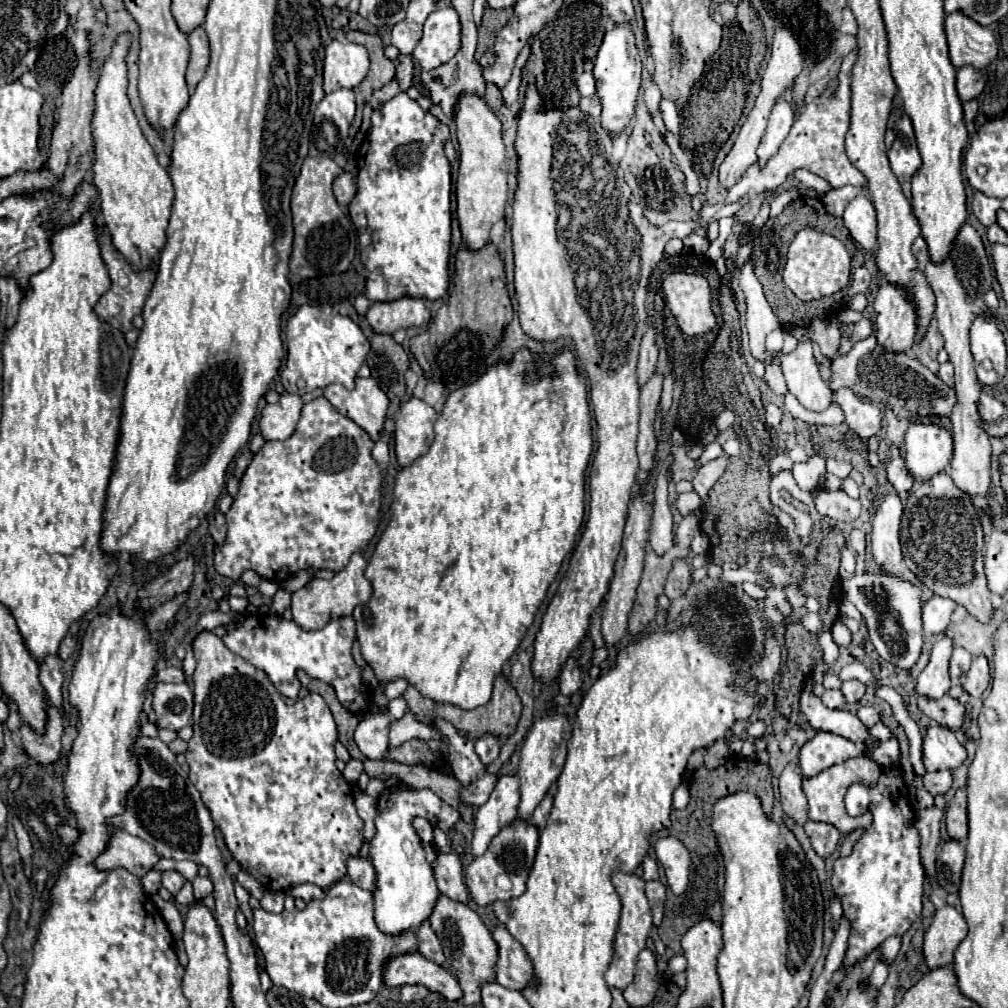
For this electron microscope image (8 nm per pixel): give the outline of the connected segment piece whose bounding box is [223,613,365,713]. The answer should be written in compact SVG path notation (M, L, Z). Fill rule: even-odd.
M247 615L245 623L227 625L229 633L223 637L225 645L247 659L257 669L263 669L271 681L275 681L281 695L297 699L297 693L301 689L301 683L297 679L297 669L303 669L309 677L321 679L329 683L333 689L339 691L339 702L343 703L349 711L359 713L365 709L363 701L363 685L359 667L351 665L355 663L351 657L351 643L355 639L355 621L353 617L341 617L337 621L327 623L319 631L301 631L295 621L287 621L279 615ZM343 665L343 667L339 667ZM345 693L345 695L343 695Z

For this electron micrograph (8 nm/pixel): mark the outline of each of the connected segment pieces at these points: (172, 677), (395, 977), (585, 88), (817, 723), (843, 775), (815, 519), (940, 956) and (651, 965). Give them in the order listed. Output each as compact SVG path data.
M161 667L161 669L157 669L157 681L163 681L163 683L185 683L185 675L177 667Z
M417 951L399 953L399 957L391 957L391 961L387 961L387 969L383 969L383 983L387 987L425 985L427 989L441 993L447 1001L459 999L457 979L445 967L427 961Z
M585 71L585 73L577 79L577 87L579 87L581 97L591 97L591 95L595 95L595 79L593 79L593 73L591 73L591 71Z
M803 689L801 693L801 711L809 719L811 727L817 731L831 731L855 743L869 743L869 729L859 721L857 715L845 709L827 709L813 689Z
M861 755L857 759L847 759L841 765L833 765L829 769L821 771L815 777L803 779L803 793L805 793L807 801L809 801L809 819L811 821L831 823L845 835L855 831L857 827L869 827L871 825L871 813L867 811L867 813L859 815L859 817L849 817L847 811L845 811L845 805L843 805L843 797L845 797L849 785L853 785L855 781L859 781L863 785L875 785L875 781L879 779L879 773L883 773L883 769L875 761L871 761L869 757Z
M781 471L779 475L773 477L771 481L771 501L777 505L781 511L789 513L795 519L797 533L809 541L809 535L813 531L815 523L823 523L823 517L817 513L811 493L803 493L791 471Z
M951 905L939 907L933 915L923 943L923 953L929 969L953 963L953 953L965 935L967 923L963 915Z
M643 949L639 953L639 961L637 961L637 971L635 971L635 979L633 983L623 991L627 1003L631 1007L647 1007L659 987L659 979L657 979L657 965L655 965L655 955L649 949Z

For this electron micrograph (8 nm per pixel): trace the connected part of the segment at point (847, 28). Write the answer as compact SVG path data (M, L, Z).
M849 9L843 11L843 21L841 21L839 31L841 33L851 33L851 35L857 33L857 21L855 21L855 17L853 17L853 13Z

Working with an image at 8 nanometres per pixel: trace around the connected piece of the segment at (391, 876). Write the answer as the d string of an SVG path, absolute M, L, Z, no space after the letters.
M387 789L387 799L385 799L385 791L381 793L377 801L377 815L375 815L377 835L369 845L371 845L371 861L377 871L375 923L379 925L379 931L387 935L407 933L407 929L417 931L419 925L429 919L435 901L439 897L433 869L427 863L421 847L421 839L413 829L415 815L427 817L429 821L437 821L443 831L447 831L459 819L459 811L457 809L451 811L451 807L445 805L431 789L423 789L423 791Z

